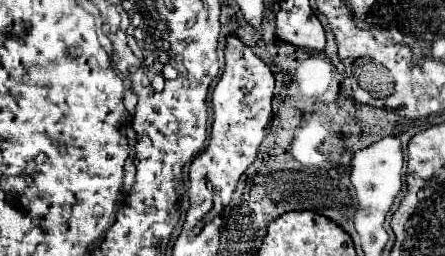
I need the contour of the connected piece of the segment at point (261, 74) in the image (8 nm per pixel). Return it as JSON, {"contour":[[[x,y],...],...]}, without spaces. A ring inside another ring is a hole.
{"contour":[[[230,36],[226,40],[226,66],[212,94],[214,120],[210,128],[210,142],[190,164],[188,212],[208,212],[212,208],[214,194],[222,198],[222,208],[228,206],[236,182],[256,160],[258,146],[266,136],[266,128],[272,120],[272,92],[274,76],[270,68],[252,52],[250,46],[240,42],[236,36]]]}

